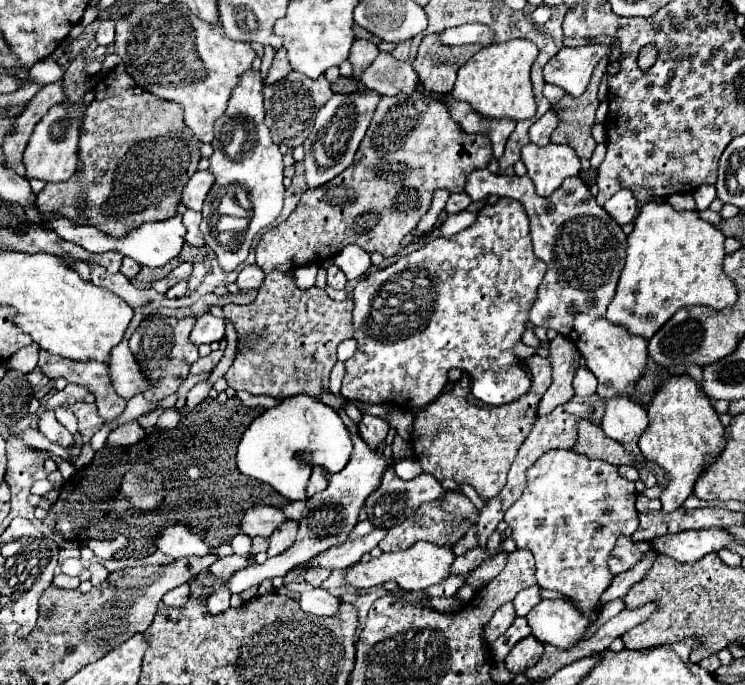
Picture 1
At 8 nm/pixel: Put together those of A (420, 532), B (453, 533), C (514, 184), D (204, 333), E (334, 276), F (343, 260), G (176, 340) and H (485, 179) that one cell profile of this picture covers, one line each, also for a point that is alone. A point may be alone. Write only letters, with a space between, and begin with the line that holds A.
A B
C H
D
E
F
G

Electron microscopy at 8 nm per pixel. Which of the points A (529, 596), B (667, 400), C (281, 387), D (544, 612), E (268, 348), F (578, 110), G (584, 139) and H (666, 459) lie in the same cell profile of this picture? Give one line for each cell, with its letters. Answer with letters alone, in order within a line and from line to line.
A
B H
C E
D
F G

